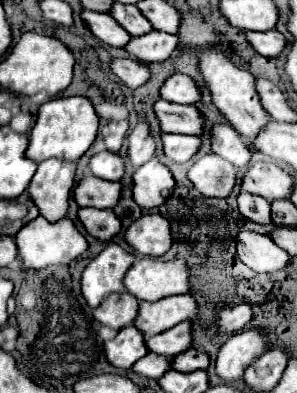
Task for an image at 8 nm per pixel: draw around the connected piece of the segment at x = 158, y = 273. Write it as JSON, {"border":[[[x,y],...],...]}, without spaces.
{"border":[[[138,258],[126,272],[124,286],[144,302],[156,302],[172,294],[190,292],[190,268],[186,260]]]}

